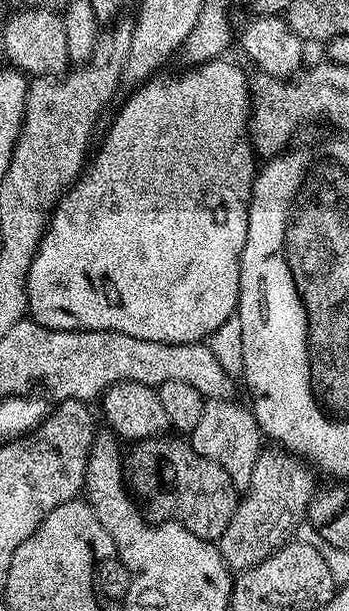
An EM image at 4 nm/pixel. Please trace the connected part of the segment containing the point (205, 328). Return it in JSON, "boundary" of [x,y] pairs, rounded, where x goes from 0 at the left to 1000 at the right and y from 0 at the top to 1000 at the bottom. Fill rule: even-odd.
{"boundary":[[[650,98],[590,100],[576,108],[539,111],[539,119],[524,119],[516,126],[447,123],[395,141],[378,151],[387,154],[344,175],[341,187],[321,195],[318,206],[307,211],[295,239],[275,250],[269,245],[255,268],[226,285],[215,301],[158,334],[146,360],[123,376],[123,388],[112,393],[77,452],[77,509],[86,524],[132,538],[324,542],[438,561],[556,565],[590,560],[622,542],[622,535],[645,529],[645,522],[676,517],[685,502],[691,411],[702,404],[719,304],[731,300],[736,259],[713,229],[713,126]]]}

